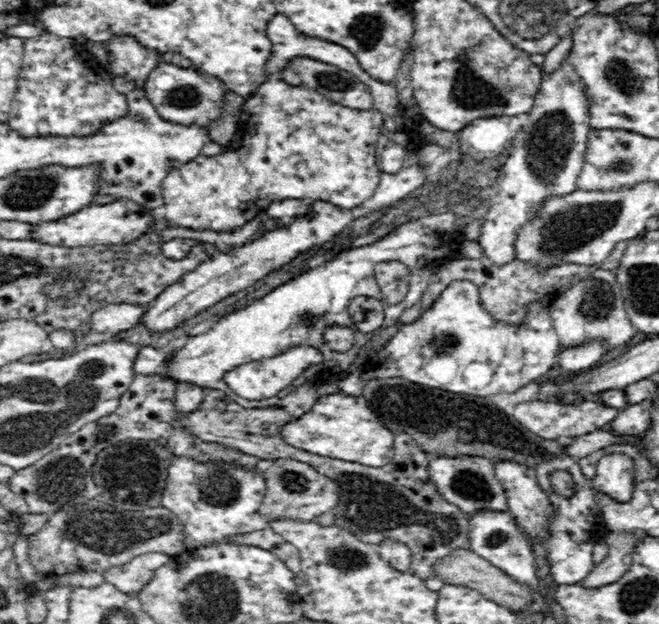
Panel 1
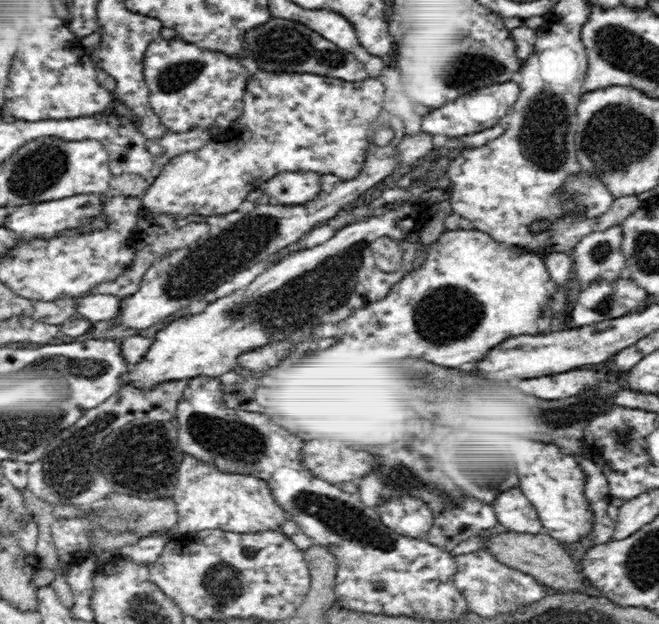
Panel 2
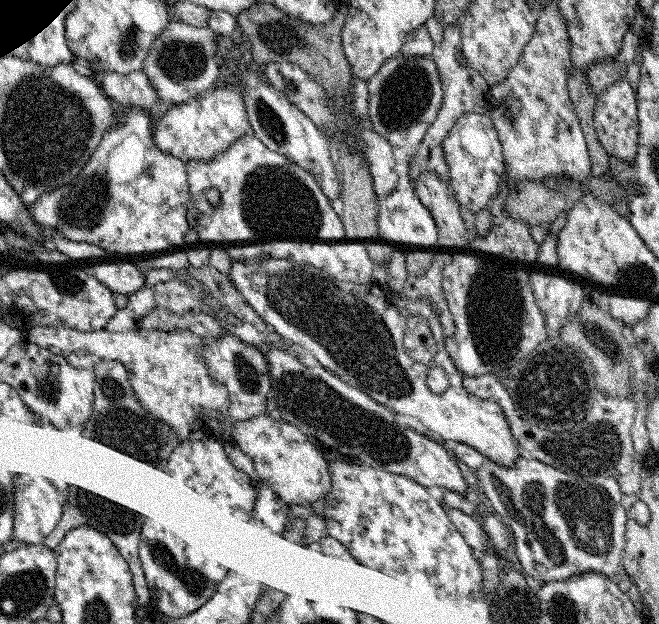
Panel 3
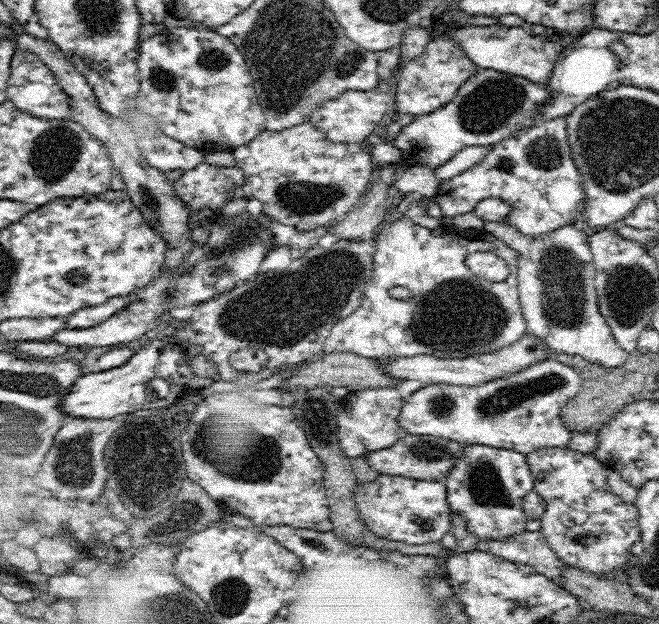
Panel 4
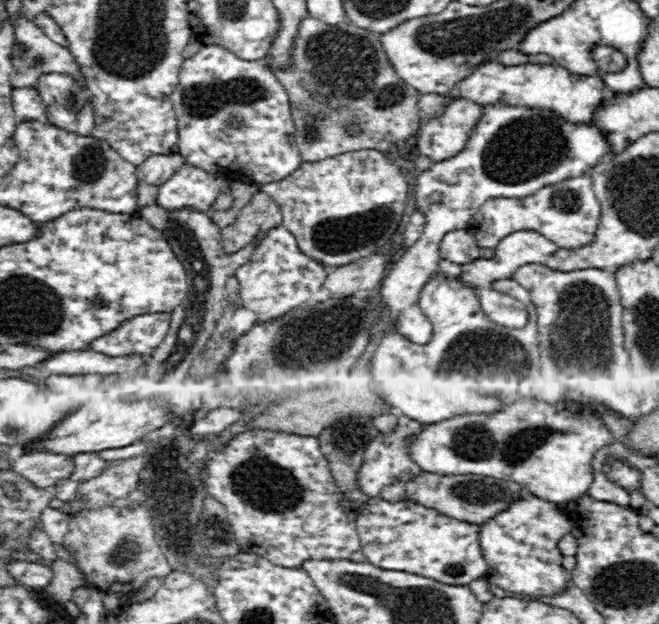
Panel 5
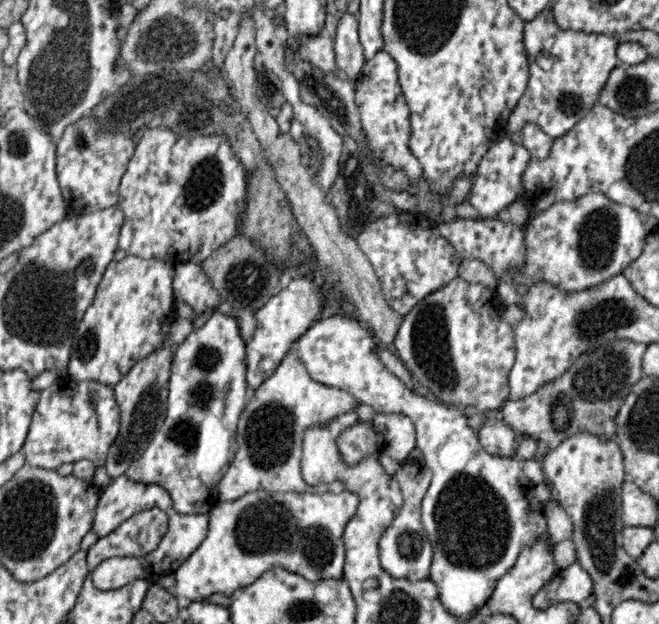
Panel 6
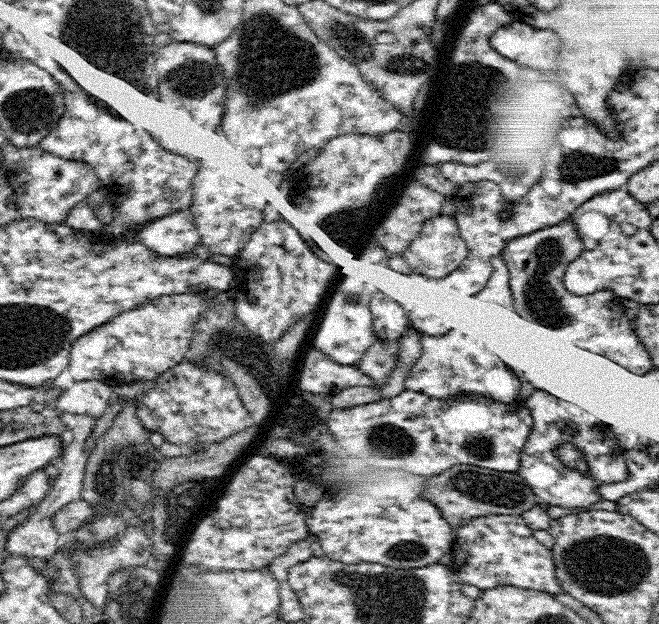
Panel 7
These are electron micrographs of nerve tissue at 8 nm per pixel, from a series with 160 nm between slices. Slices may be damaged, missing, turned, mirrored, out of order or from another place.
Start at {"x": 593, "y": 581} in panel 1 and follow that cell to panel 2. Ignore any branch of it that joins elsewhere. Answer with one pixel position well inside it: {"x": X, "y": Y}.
{"x": 638, "y": 513}

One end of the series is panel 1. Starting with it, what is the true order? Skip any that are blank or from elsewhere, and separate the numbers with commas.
1, 2, 3, 4, 5, 6, 7

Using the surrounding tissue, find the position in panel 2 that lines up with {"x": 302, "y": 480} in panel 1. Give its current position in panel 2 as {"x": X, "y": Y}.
{"x": 309, "y": 456}

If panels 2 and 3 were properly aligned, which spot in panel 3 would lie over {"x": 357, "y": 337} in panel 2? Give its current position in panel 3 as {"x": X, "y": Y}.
{"x": 343, "y": 254}

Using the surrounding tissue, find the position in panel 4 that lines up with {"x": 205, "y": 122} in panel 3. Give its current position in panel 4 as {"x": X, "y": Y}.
{"x": 559, "y": 289}

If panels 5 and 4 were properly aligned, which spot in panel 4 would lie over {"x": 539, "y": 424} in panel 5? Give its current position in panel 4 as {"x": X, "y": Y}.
{"x": 509, "y": 383}

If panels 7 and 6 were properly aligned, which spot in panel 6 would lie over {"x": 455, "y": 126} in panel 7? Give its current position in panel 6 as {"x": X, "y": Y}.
{"x": 456, "y": 502}

